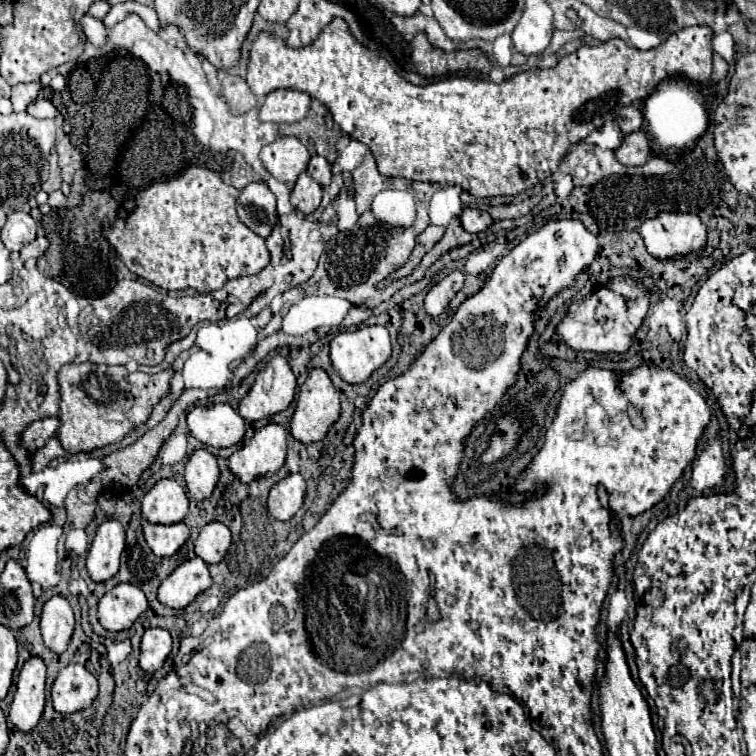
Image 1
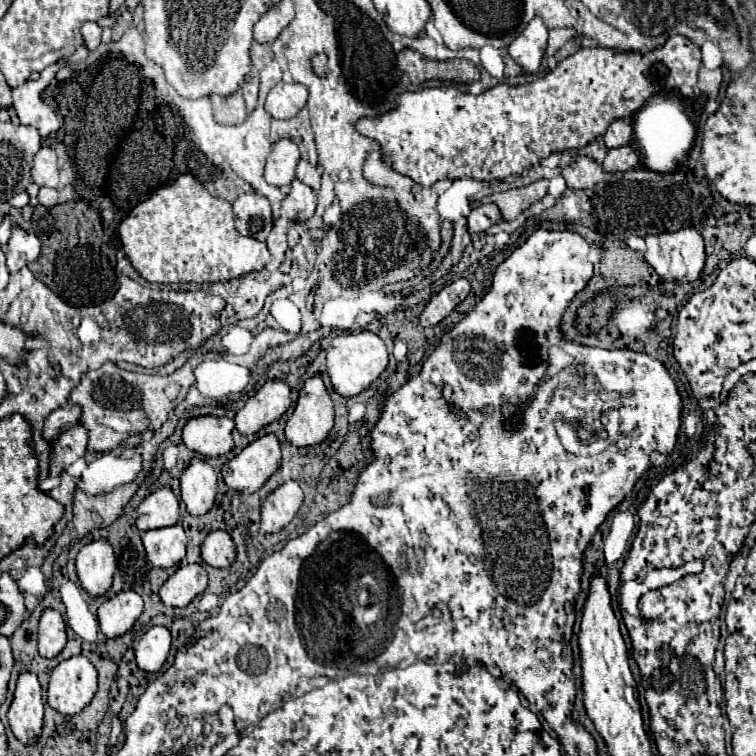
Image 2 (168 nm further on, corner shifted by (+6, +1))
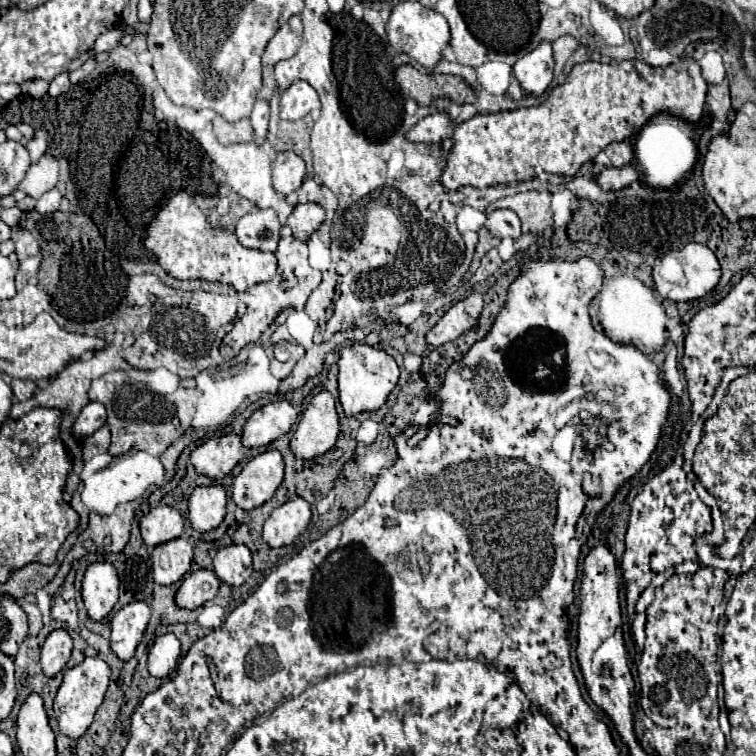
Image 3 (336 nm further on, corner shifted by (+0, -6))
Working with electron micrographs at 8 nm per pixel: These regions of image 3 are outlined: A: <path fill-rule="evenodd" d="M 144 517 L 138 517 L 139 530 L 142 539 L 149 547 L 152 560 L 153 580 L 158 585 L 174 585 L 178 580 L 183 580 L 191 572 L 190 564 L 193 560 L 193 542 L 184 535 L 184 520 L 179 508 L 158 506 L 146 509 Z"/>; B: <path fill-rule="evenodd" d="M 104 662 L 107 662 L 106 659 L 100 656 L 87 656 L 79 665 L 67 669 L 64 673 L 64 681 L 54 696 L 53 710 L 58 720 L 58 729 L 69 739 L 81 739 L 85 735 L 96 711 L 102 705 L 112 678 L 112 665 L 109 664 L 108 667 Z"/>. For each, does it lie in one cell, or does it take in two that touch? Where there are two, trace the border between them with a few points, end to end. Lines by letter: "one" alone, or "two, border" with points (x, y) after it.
A: two, border (183, 535), (162, 542), (150, 549)
B: one

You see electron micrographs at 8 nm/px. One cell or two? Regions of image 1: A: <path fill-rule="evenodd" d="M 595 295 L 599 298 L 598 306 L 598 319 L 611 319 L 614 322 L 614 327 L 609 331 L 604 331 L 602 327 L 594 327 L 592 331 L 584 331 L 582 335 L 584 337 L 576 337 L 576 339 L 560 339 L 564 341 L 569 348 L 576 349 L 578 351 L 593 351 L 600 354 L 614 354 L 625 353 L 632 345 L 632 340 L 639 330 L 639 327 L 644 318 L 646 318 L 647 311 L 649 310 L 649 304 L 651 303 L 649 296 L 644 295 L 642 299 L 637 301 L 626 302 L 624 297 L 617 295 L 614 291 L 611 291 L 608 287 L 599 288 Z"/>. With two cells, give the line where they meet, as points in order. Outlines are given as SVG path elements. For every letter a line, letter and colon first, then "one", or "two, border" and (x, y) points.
A: one

